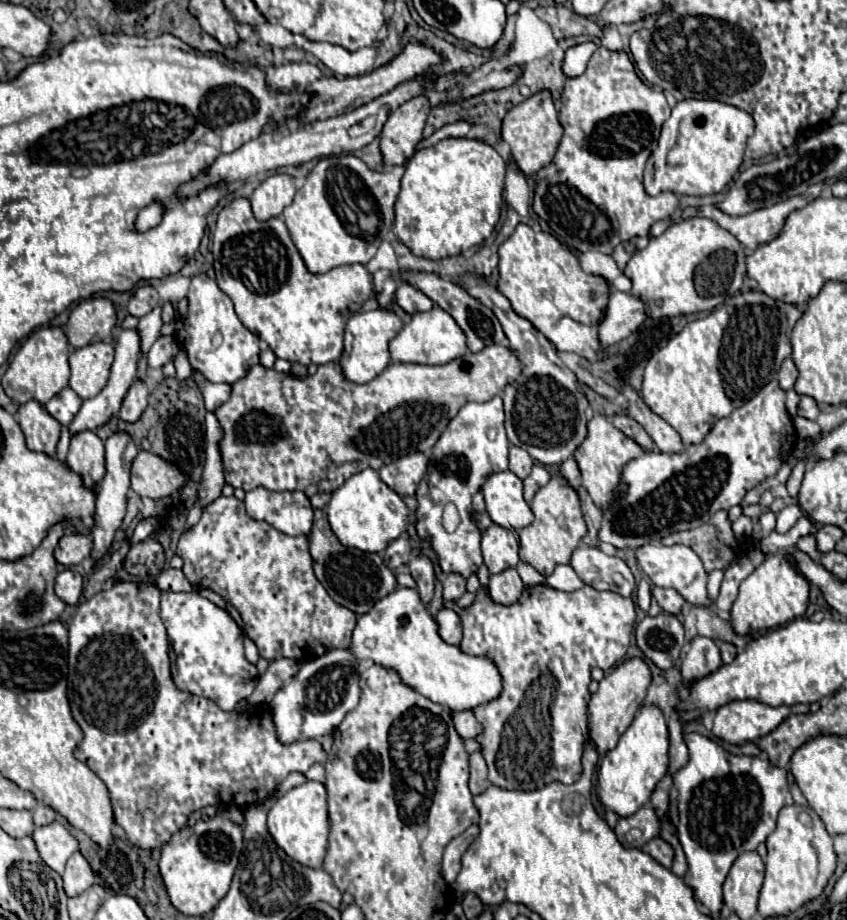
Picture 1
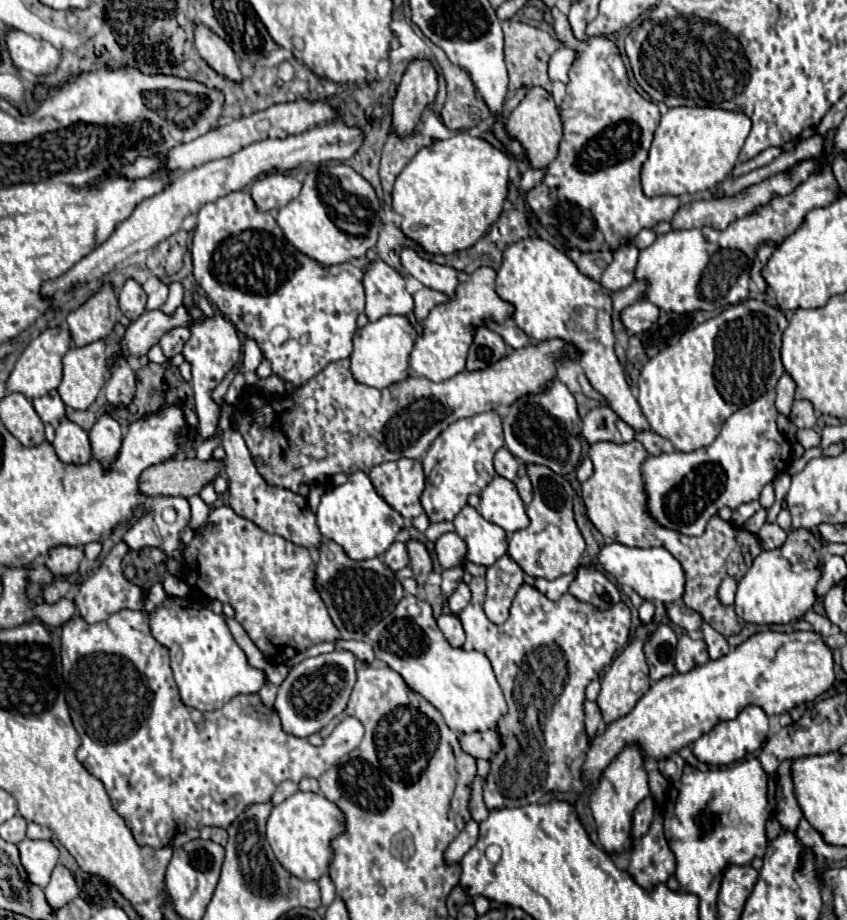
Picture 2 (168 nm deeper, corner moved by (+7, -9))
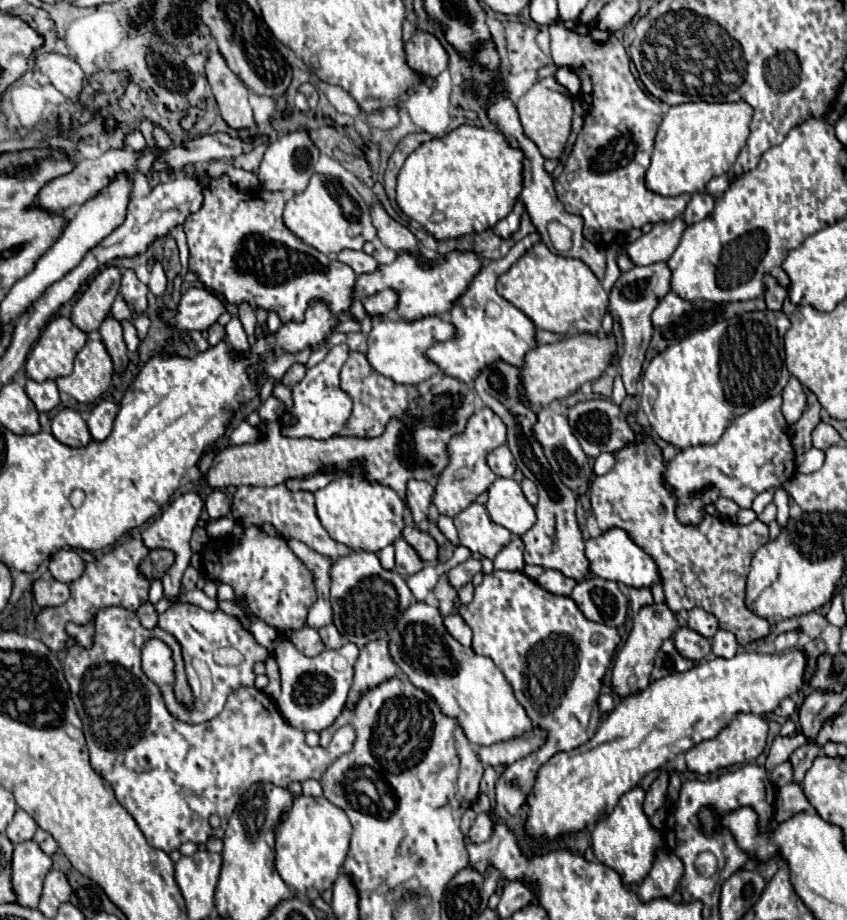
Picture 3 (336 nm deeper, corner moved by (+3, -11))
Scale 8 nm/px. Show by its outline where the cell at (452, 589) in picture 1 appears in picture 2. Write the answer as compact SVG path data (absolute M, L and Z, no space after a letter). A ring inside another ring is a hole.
M455 566L455 568L449 568L449 570L443 570L443 582L441 582L441 590L443 590L443 596L449 598L453 594L453 590L461 584L461 578L463 578L463 568L461 566Z

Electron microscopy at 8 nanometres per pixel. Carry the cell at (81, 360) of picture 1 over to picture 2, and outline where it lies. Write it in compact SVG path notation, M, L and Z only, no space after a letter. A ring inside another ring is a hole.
M103 340L91 342L87 346L73 346L63 356L63 380L57 386L61 400L75 410L87 410L97 400L105 384L105 374L107 374L107 350Z

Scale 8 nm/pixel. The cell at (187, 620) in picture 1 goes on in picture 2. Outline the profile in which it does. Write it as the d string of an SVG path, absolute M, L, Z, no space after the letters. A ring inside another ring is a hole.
M177 596L165 598L165 602L151 616L151 630L153 636L169 648L171 668L175 674L181 702L185 706L197 708L201 712L217 710L237 694L259 692L259 688L265 682L263 670L253 668L247 662L245 652L233 640L233 634L229 632L225 618L221 614L215 614L201 602ZM195 682L201 682L201 690L207 694L193 694L191 684Z

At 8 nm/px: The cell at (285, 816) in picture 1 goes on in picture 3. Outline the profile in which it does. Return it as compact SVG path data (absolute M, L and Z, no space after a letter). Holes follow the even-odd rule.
M295 796L285 818L277 824L275 866L283 882L303 898L317 898L333 886L349 850L351 824L341 808L325 796Z

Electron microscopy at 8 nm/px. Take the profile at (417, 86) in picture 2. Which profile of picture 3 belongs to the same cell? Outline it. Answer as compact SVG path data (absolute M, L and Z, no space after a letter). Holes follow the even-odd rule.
M417 32L405 44L407 64L427 80L435 80L447 68L447 52L441 42L425 32Z

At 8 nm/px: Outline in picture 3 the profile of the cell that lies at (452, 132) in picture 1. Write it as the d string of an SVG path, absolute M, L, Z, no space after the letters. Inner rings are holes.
M313 174L305 192L295 194L287 202L283 222L299 240L323 254L337 254L347 248L363 250L363 244L377 236L371 222L371 206L363 200L355 186L325 174Z

